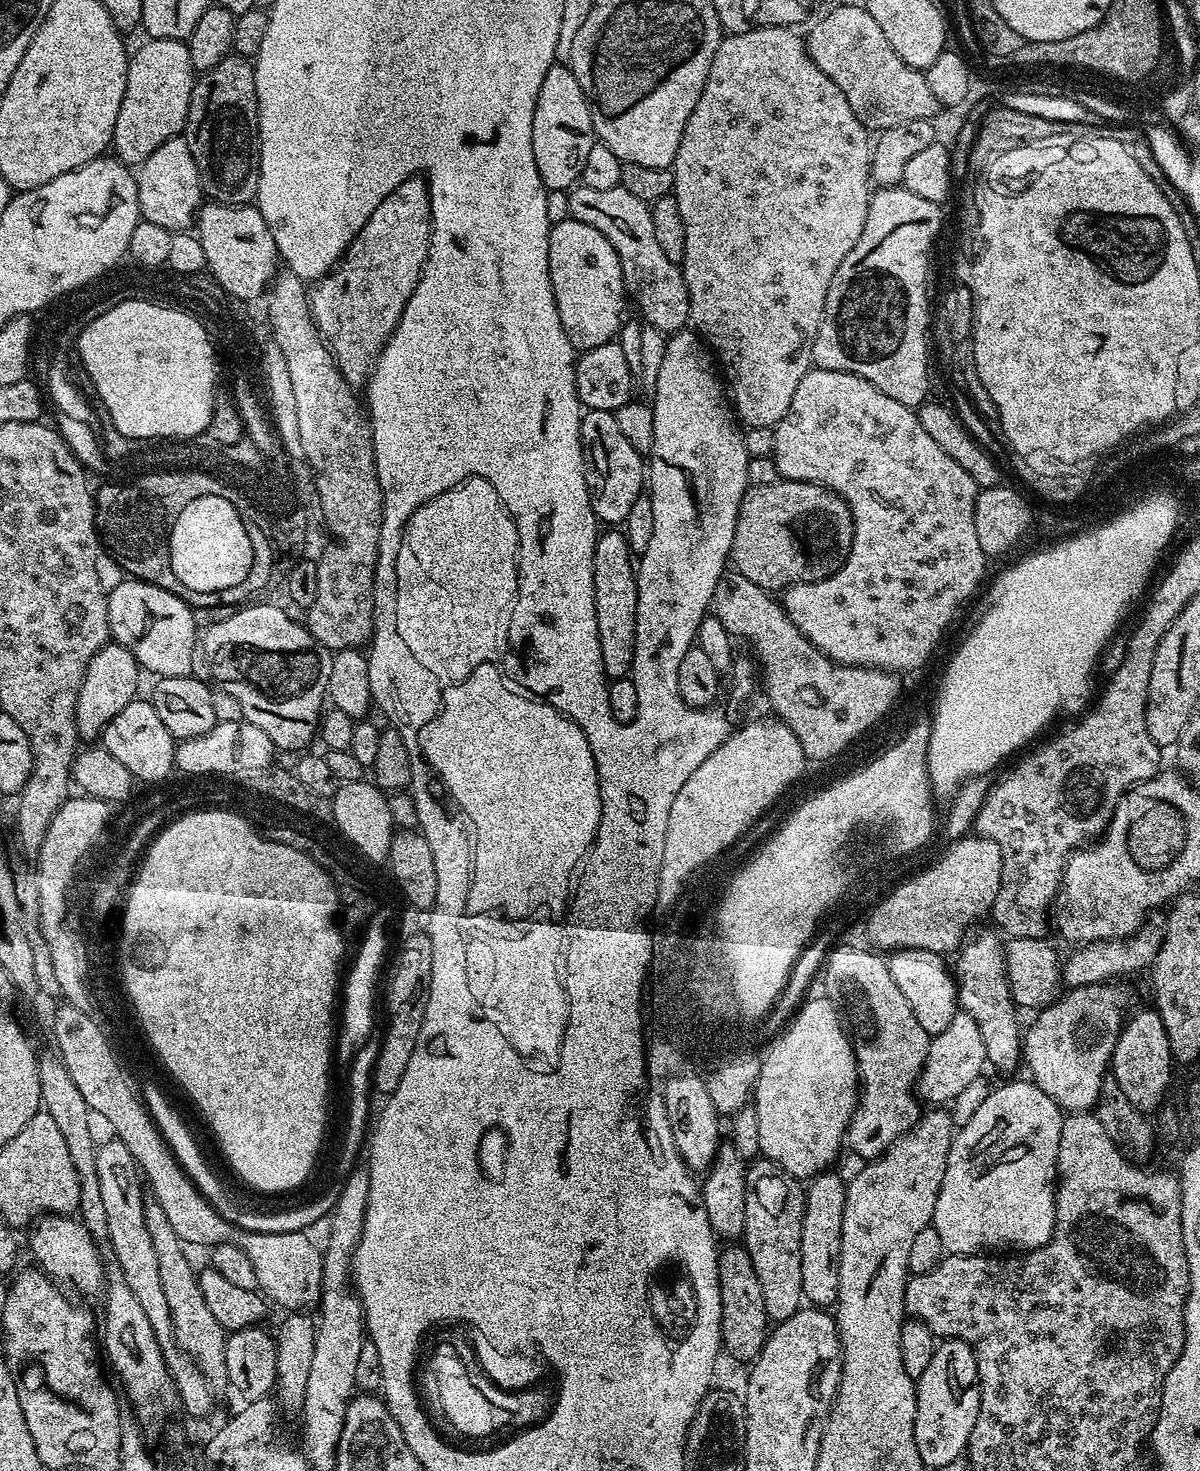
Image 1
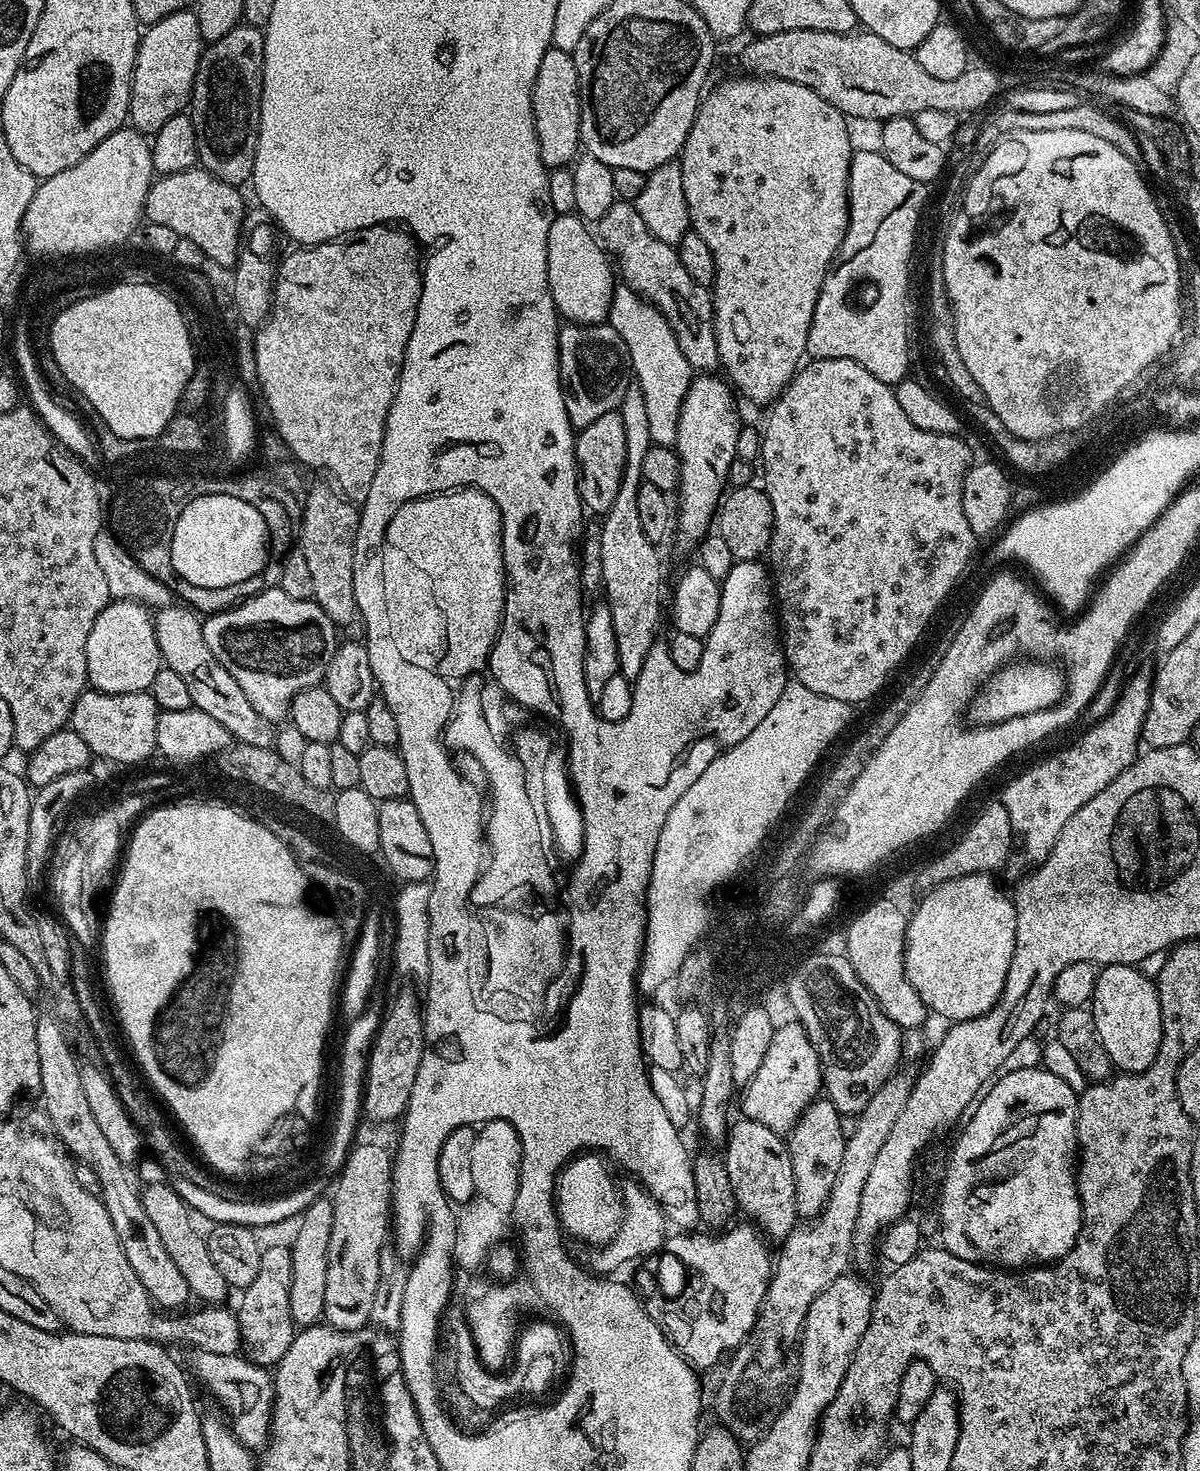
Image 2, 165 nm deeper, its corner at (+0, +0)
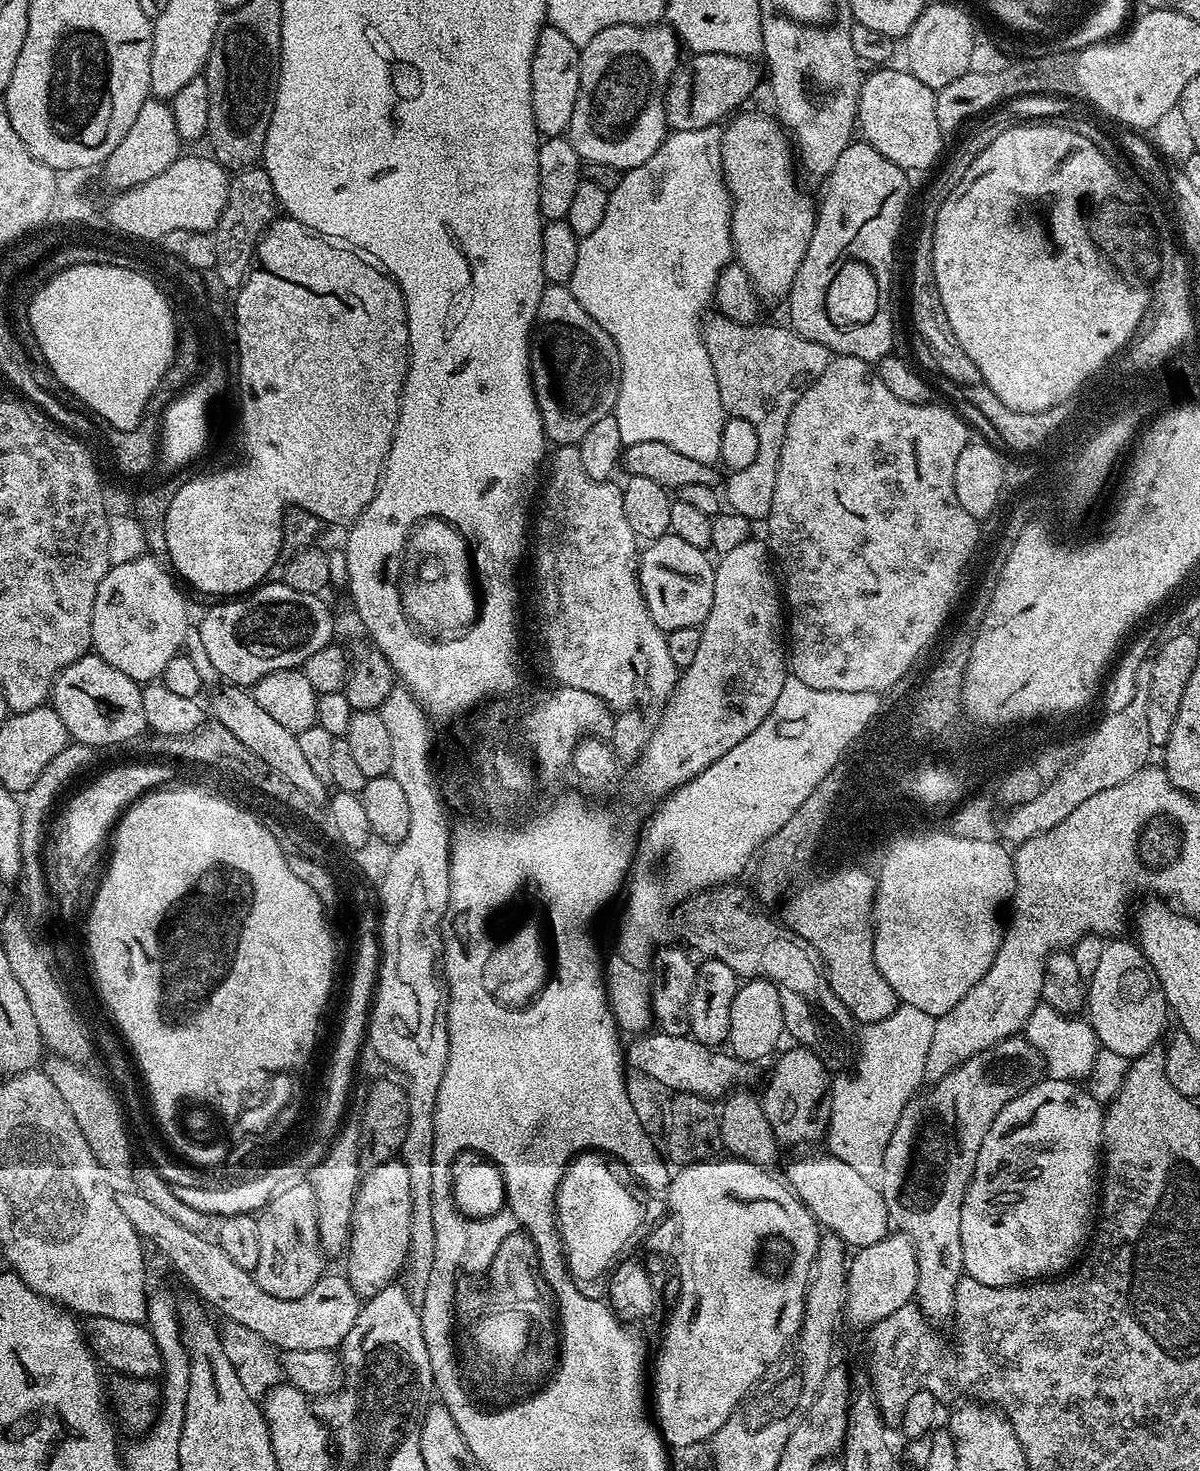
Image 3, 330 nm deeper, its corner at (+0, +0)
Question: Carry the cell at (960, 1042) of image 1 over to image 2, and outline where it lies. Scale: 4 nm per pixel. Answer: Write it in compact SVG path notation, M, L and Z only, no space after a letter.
M903 1070L897 1071L882 1085L878 1094L870 1098L866 1110L862 1110L859 1116L855 1117L853 1124L856 1125L853 1128L851 1125L846 1138L846 1154L842 1154L842 1170L838 1170L838 1179L834 1182L834 1190L830 1190L826 1206L820 1211L819 1216L801 1223L779 1245L780 1256L778 1252L774 1260L772 1281L768 1284L768 1293L762 1302L760 1313L757 1314L748 1337L731 1353L727 1361L728 1369L716 1388L716 1416L720 1419L717 1420L719 1427L734 1434L741 1442L757 1440L772 1425L772 1421L784 1407L798 1367L798 1349L800 1335L806 1322L806 1310L810 1310L810 1302L814 1302L814 1298L818 1298L818 1294L822 1294L822 1290L826 1290L830 1282L849 1271L848 1263L853 1263L852 1239L856 1233L858 1206L862 1202L862 1186L866 1186L866 1177L874 1167L874 1158L878 1158L878 1150L882 1150L886 1138L890 1138L894 1122L898 1122L898 1114L902 1114L902 1106L906 1106L910 1098L913 1081L913 1077L908 1077Z

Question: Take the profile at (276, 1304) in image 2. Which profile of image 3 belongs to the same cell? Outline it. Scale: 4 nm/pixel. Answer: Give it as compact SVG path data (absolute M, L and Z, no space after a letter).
M292 1182L288 1187L281 1188L276 1197L268 1205L261 1208L258 1213L258 1243L262 1246L258 1253L258 1266L255 1270L256 1282L266 1290L267 1294L274 1298L296 1299L302 1298L304 1294L321 1276L325 1275L326 1257L320 1248L318 1238L318 1218L316 1217L316 1195L311 1183Z

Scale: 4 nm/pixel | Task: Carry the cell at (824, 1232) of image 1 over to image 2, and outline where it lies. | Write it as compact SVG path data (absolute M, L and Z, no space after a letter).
M817 1098L798 1118L792 1131L787 1133L786 1143L790 1154L790 1166L794 1166L794 1202L800 1218L815 1218L826 1206L830 1190L842 1170L842 1154L846 1154L846 1124L827 1098Z

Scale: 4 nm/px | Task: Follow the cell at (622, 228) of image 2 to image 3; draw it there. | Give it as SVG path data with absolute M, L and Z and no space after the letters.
M712 315L703 321L702 335L710 354L710 366L714 366L714 378L718 378L722 406L728 416L746 418L746 422L758 430L758 458L754 458L746 470L731 473L722 492L731 511L759 522L768 517L770 502L774 502L778 458L782 458L782 442L786 438L790 414L798 398L802 398L822 370L826 370L830 353L826 346L802 338L788 326L779 328L765 322L739 324L725 316Z

